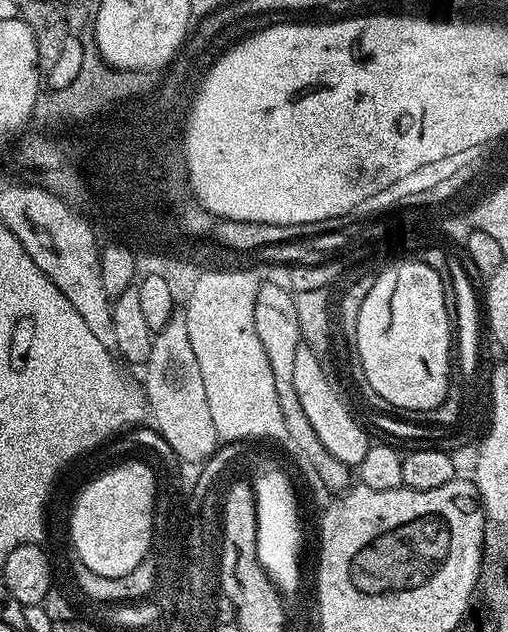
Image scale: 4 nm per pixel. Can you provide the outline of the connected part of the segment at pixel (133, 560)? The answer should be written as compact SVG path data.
M144 461L125 462L98 478L93 478L77 494L73 515L69 518L69 536L72 550L78 559L99 572L99 576L127 576L149 555L147 520L156 500L153 467Z

